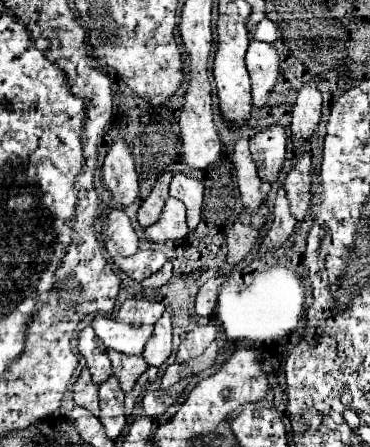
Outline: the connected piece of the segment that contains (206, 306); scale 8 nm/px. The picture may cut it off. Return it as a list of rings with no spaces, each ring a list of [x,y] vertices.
[[[215,277],[215,279],[209,279],[201,289],[199,289],[199,295],[197,295],[197,301],[195,301],[195,311],[197,315],[201,317],[209,317],[217,305],[217,289],[219,285],[225,281],[225,277]]]

